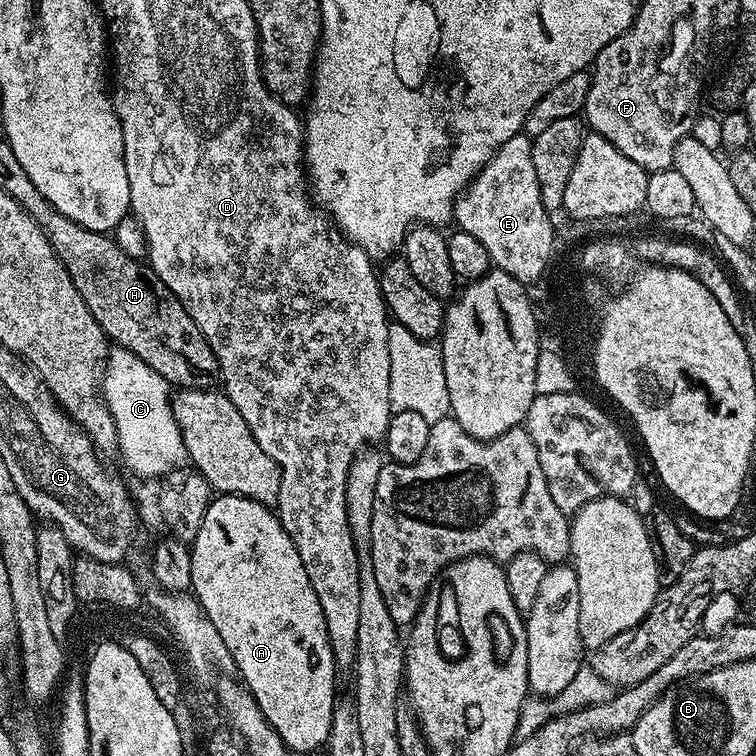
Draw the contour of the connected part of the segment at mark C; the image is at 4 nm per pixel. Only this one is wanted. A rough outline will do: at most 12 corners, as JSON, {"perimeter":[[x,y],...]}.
{"perimeter":[[113,347],[102,395],[130,471],[163,478],[188,451],[162,374]]}

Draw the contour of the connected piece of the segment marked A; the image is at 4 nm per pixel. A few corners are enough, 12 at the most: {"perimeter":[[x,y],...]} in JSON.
{"perimeter":[[217,495],[191,591],[293,754],[328,742],[322,602],[269,505]]}

